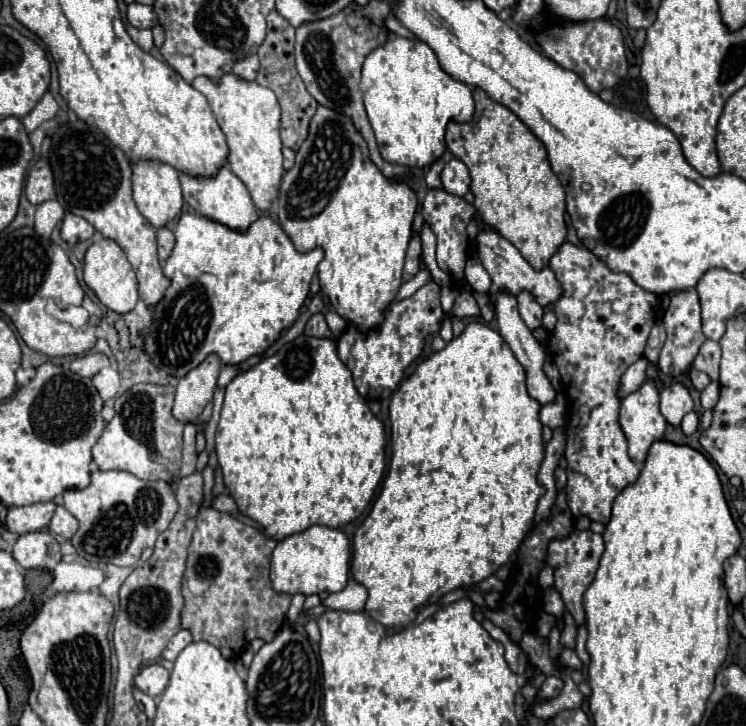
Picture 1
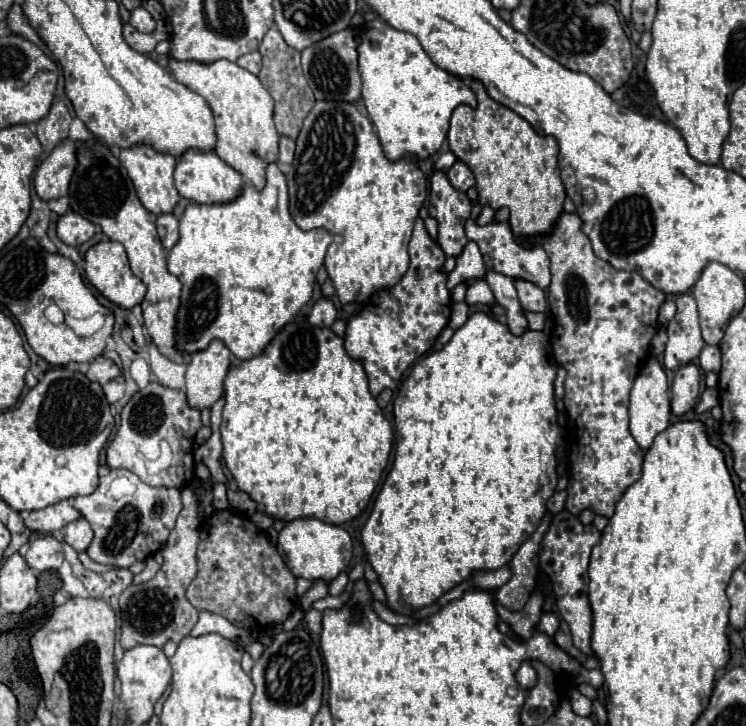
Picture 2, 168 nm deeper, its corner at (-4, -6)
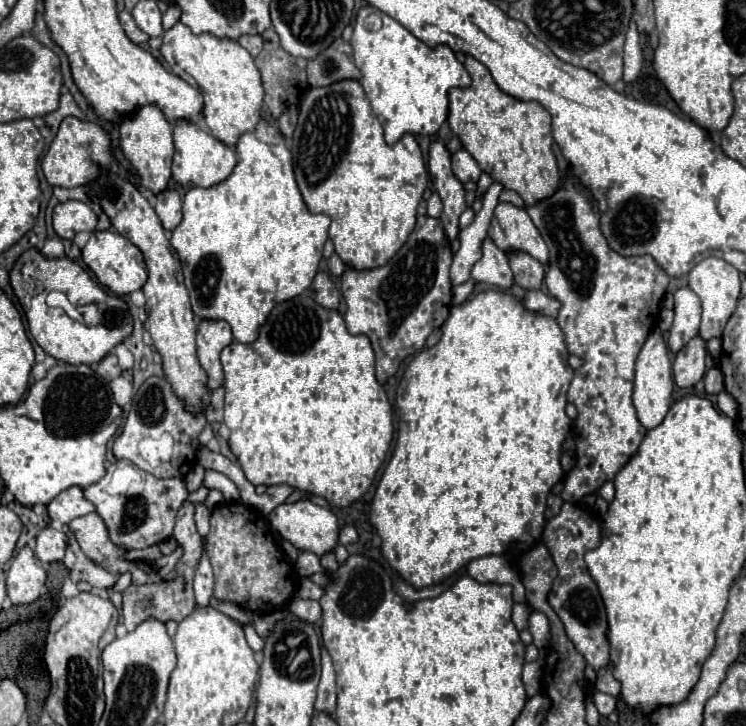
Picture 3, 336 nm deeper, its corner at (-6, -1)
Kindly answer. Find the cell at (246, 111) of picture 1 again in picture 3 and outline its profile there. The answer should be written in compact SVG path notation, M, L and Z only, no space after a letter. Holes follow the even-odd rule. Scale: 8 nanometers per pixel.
M175 23L163 33L161 55L171 71L199 89L203 95L203 121L211 135L227 145L235 145L241 133L253 131L263 111L263 85L253 57L233 39L221 39L209 33L193 35L183 23Z

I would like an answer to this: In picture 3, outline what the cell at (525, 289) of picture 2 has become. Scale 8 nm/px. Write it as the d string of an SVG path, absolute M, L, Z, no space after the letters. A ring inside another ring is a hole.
M509 251L509 265L515 281L525 289L539 289L545 277L545 267L525 251Z

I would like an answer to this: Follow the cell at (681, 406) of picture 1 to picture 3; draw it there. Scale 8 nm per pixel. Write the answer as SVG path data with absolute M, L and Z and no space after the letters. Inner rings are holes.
M697 335L693 337L673 361L673 375L679 387L693 387L707 371L707 347L705 341Z

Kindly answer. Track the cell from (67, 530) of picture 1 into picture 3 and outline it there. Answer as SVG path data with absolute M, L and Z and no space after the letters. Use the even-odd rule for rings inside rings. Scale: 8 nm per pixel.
M89 513L77 517L69 523L69 529L75 533L83 553L99 567L109 573L125 573L131 571L133 585L143 585L149 581L149 575L135 563L125 559L125 549L113 545L109 539L109 529L97 513Z

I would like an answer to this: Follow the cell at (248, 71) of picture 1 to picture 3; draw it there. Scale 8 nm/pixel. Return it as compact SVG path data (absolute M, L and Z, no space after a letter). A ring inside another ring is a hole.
M241 35L239 45L243 45L253 57L257 57L263 47L263 39L261 39L261 35Z

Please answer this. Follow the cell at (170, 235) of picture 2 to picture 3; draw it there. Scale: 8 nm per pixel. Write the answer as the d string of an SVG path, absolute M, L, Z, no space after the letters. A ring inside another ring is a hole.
M165 189L157 195L155 213L159 215L163 227L173 231L181 223L181 197L175 189Z

